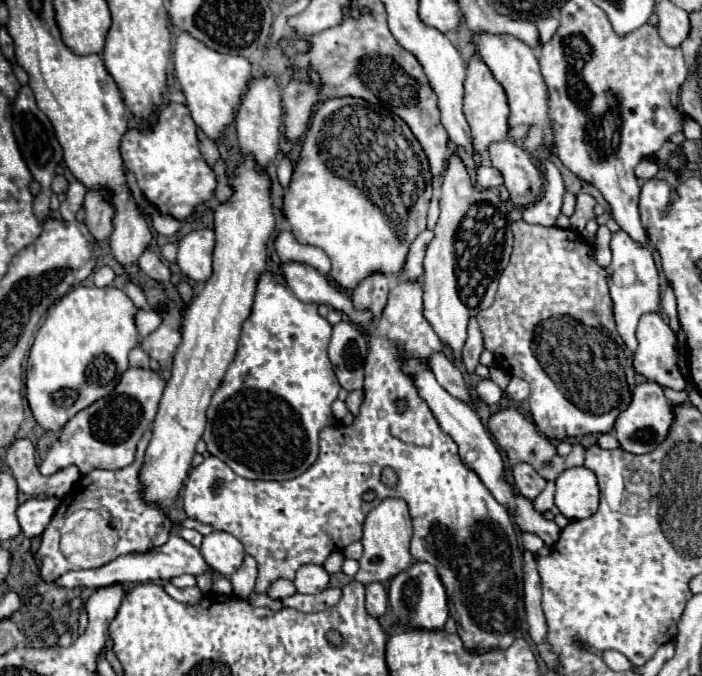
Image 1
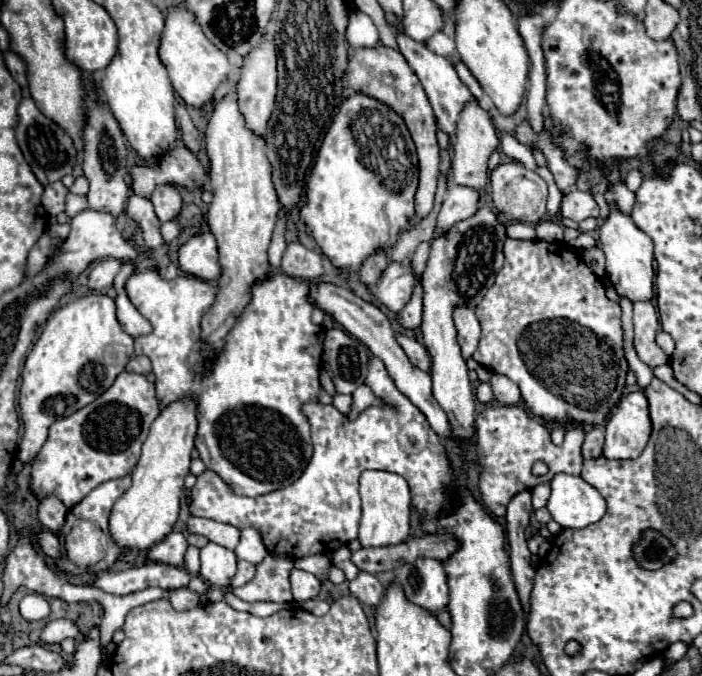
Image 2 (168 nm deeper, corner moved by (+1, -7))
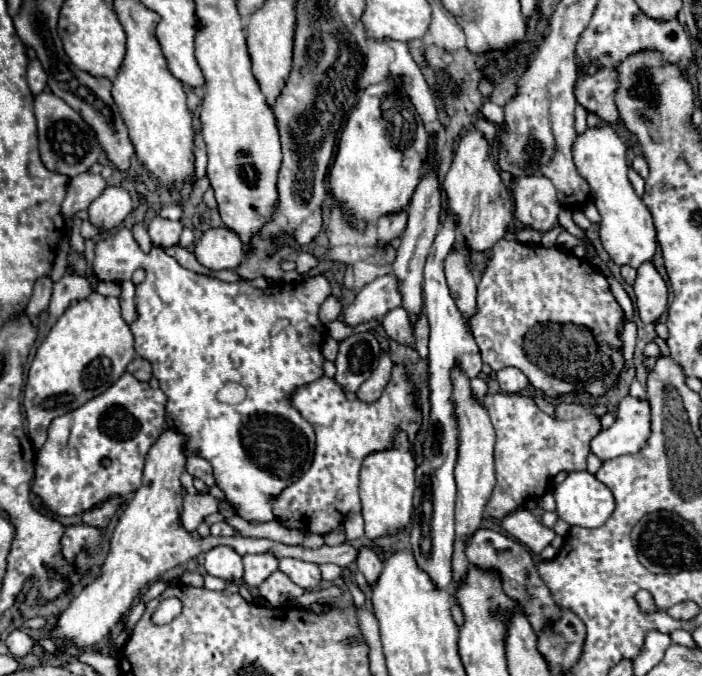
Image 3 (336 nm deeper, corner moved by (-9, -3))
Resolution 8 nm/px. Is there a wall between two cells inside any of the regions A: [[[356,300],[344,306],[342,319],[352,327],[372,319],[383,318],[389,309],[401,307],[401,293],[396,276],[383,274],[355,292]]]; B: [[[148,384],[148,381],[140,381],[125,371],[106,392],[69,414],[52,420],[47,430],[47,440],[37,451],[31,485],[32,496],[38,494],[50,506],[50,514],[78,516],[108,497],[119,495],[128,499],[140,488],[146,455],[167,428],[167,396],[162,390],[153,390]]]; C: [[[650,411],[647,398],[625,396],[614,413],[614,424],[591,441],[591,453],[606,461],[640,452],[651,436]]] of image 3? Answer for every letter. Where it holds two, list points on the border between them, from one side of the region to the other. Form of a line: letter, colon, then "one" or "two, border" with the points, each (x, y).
A: one
B: one
C: one

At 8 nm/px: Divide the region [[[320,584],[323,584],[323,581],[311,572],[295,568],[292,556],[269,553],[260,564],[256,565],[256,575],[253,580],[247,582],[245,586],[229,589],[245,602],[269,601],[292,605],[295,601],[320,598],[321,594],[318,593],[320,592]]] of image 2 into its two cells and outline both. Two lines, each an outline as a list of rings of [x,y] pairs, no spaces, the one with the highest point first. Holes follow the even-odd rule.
[[[269,553],[256,565],[253,580],[245,586],[229,589],[245,602],[269,601],[292,605],[294,598],[289,576],[294,567],[292,556]]]
[[[294,567],[290,572],[289,580],[294,602],[307,601],[314,597],[320,598],[321,594],[318,592],[320,592],[320,584],[323,584],[323,581],[311,572]]]

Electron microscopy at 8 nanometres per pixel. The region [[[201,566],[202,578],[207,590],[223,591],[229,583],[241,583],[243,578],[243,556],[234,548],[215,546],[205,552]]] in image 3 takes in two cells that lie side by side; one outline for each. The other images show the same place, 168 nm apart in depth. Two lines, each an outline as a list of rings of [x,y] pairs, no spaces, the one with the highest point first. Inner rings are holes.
[[[225,545],[215,546],[205,552],[202,570],[212,576],[227,580],[228,583],[241,583],[243,578],[243,556],[234,548]]]
[[[201,570],[201,574],[202,574],[202,578],[204,578],[203,580],[207,590],[223,591],[229,585],[227,580],[221,580],[221,578],[212,576],[208,574],[208,572],[205,572],[204,570]]]

